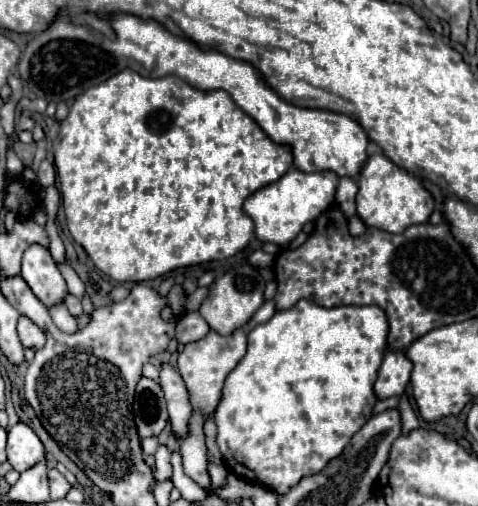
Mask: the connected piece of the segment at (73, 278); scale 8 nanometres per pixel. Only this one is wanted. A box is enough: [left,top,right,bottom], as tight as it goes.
[59,267,85,297]

